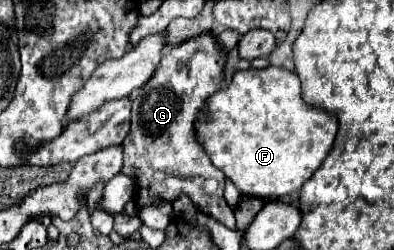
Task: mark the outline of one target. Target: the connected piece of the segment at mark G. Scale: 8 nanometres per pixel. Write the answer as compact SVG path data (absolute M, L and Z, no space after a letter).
M209 32L163 54L155 74L131 104L131 130L123 140L121 172L135 180L137 206L145 206L147 202L173 204L179 196L189 196L203 214L235 230L233 208L223 198L225 176L205 156L193 130L197 114L205 108L205 100L221 88L223 66L225 56L219 56L215 36Z

